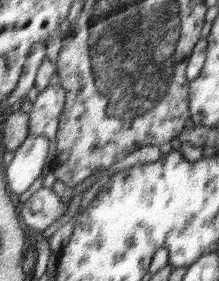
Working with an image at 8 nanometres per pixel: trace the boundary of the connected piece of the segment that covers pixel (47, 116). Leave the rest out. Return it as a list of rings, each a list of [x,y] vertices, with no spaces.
[[[54,84],[40,91],[32,103],[28,116],[28,130],[30,135],[55,137],[58,128],[58,119],[65,107],[65,90],[63,86]]]

